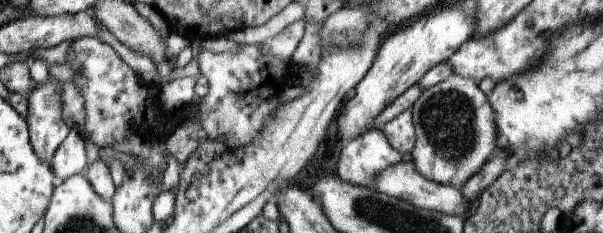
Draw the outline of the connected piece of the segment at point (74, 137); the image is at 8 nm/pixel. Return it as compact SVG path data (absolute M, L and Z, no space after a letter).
M70 128L70 132L58 147L50 164L56 180L66 180L72 175L83 174L88 164L86 141L82 131Z

